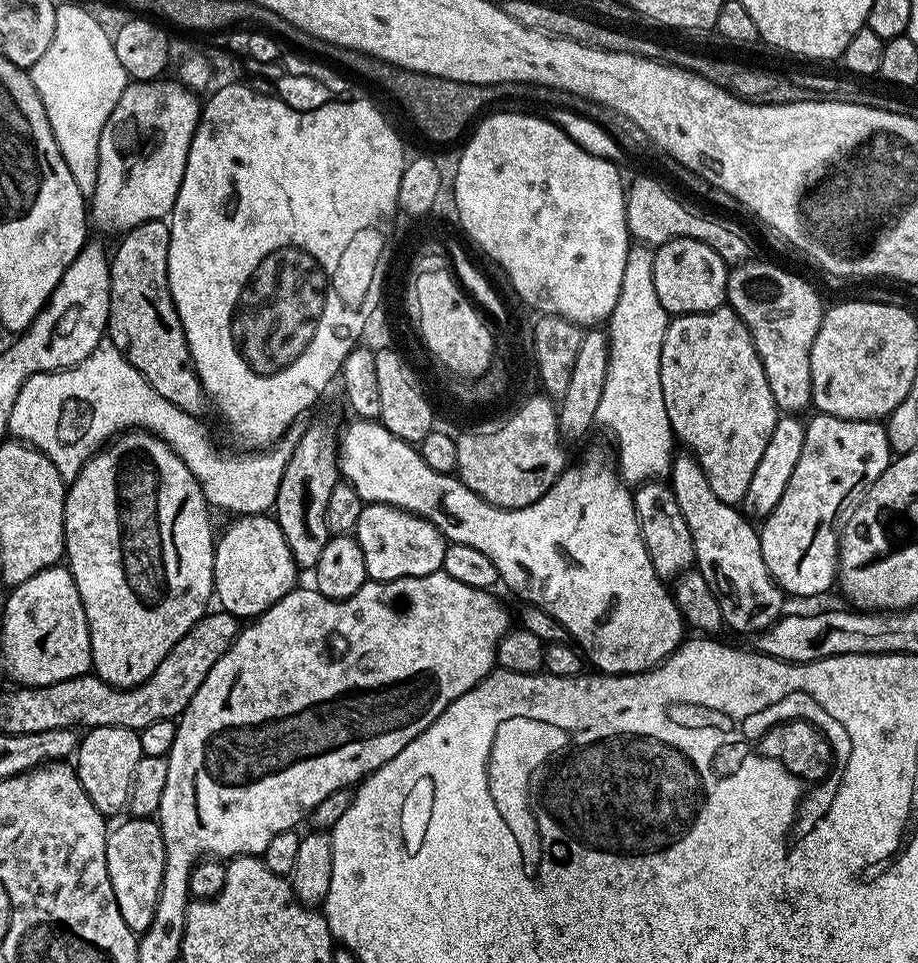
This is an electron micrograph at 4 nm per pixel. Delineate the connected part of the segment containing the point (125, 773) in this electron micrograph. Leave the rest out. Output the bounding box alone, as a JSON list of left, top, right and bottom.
[74,726,144,818]

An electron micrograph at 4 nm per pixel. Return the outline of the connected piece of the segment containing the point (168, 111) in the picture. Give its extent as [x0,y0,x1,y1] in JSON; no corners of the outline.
[90,79,202,234]

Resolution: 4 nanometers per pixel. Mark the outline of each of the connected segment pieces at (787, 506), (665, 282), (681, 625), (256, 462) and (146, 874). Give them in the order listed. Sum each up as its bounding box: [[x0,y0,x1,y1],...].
[[758,414,890,597],[652,238,730,316],[338,418,685,676],[8,338,305,517],[106,818,166,934]]

